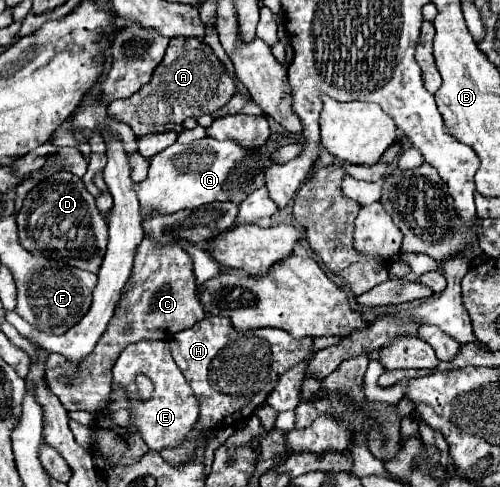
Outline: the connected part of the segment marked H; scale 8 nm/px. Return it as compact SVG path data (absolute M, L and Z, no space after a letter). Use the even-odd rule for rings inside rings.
M208 315L194 327L176 333L170 339L170 349L198 399L198 425L218 429L248 419L264 405L266 397L276 389L278 379L312 353L312 343L312 337L296 339L282 329L270 327L238 331L228 317Z

